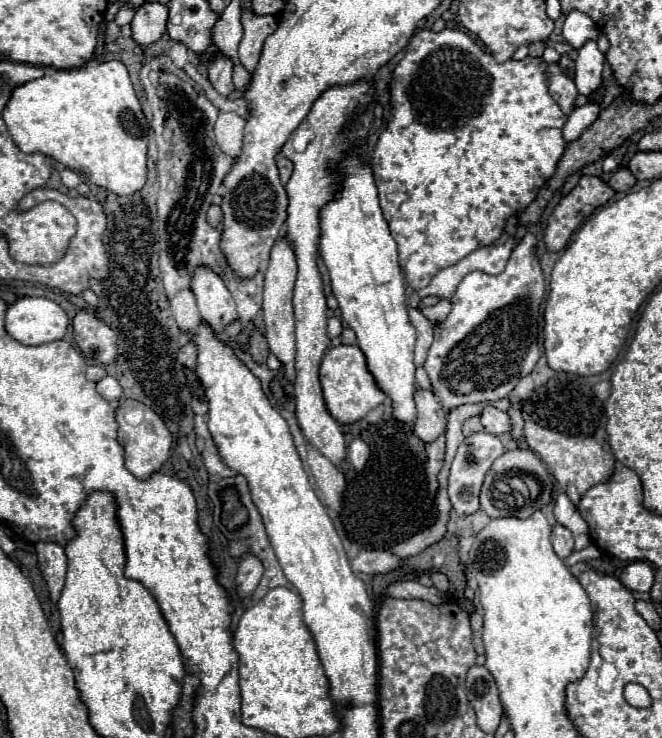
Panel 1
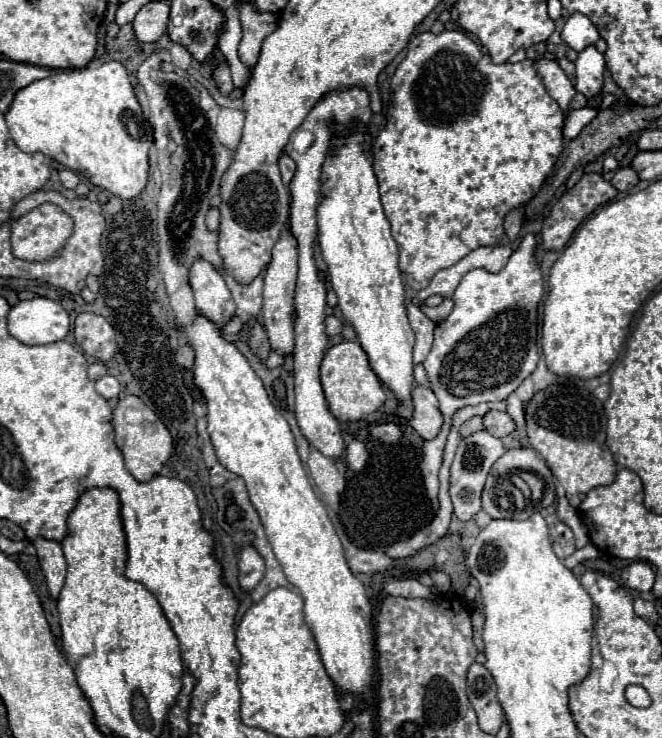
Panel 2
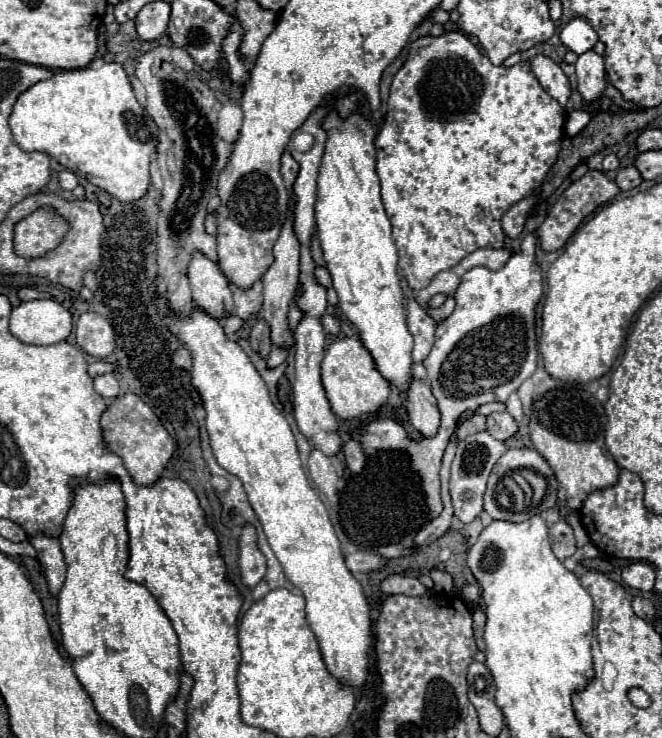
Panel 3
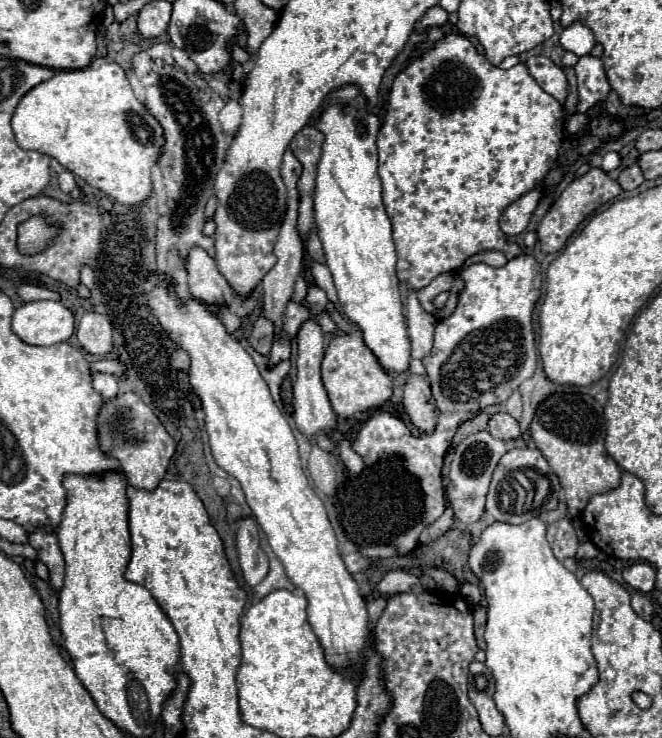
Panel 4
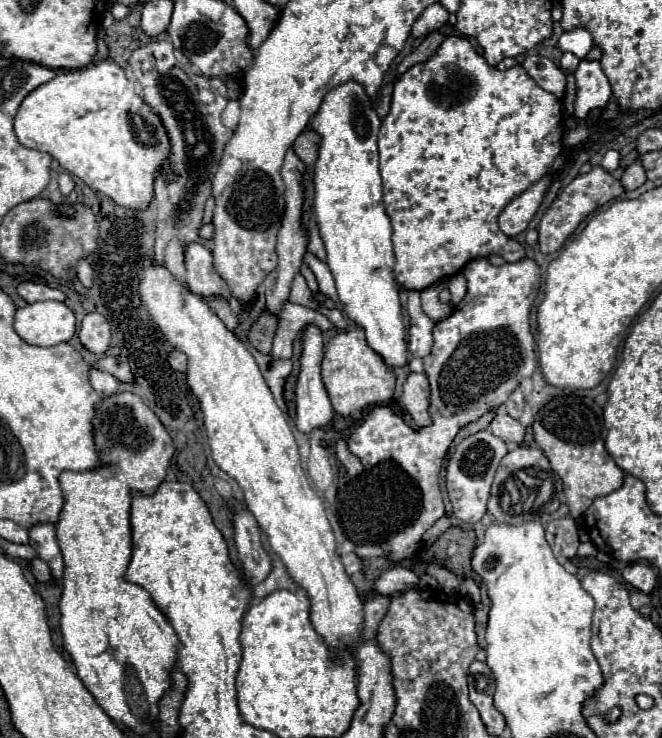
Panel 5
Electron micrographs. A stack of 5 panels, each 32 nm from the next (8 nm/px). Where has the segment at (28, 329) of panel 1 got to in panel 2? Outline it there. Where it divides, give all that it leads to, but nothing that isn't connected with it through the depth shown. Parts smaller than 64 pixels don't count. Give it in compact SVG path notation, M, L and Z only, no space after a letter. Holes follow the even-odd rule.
M22 300L10 308L8 330L22 344L52 344L70 332L70 316L54 300Z

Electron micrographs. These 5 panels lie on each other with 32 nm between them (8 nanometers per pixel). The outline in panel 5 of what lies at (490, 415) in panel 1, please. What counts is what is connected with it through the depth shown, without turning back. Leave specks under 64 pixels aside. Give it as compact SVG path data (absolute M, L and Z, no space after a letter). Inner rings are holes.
M500 410L492 424L490 424L490 432L496 434L498 438L502 438L504 442L512 442L512 444L522 444L526 438L526 428L514 420L512 416L508 416L504 410Z

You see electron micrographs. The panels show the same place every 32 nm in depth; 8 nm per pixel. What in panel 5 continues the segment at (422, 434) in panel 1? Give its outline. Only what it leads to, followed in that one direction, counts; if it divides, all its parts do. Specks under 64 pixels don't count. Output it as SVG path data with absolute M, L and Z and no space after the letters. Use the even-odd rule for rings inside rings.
M410 374L404 382L402 388L402 404L414 418L416 426L426 426L430 424L430 414L428 414L428 378L426 374Z

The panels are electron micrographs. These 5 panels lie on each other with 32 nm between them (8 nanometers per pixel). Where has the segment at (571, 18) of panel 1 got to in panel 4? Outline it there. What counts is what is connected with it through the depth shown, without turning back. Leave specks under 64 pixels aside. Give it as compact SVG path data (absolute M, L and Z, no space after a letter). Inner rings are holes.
M572 24L560 34L560 46L568 52L574 52L576 56L586 56L594 48L594 44L594 34L584 24Z

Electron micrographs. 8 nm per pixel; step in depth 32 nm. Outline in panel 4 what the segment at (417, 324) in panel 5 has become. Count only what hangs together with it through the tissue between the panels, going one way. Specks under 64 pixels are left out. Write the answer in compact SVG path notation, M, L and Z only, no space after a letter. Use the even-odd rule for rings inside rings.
M414 290L408 294L406 316L408 316L408 334L412 340L412 358L424 358L432 350L432 334L436 318L422 310Z

